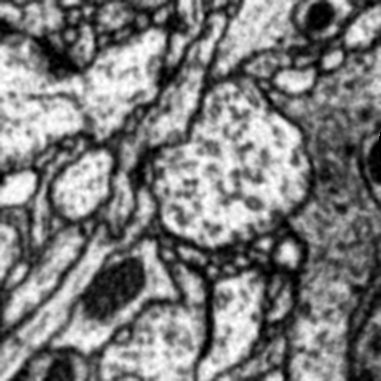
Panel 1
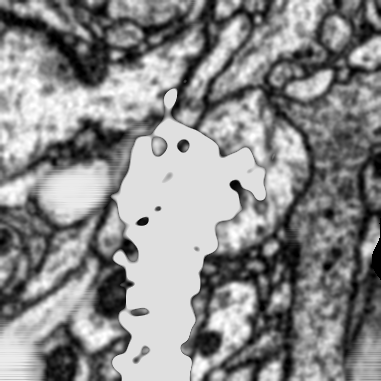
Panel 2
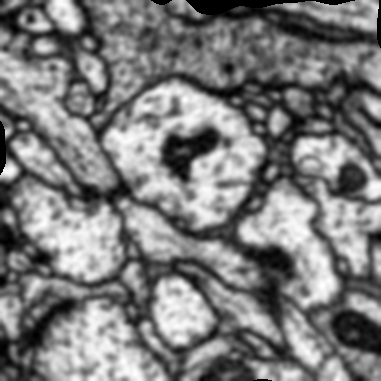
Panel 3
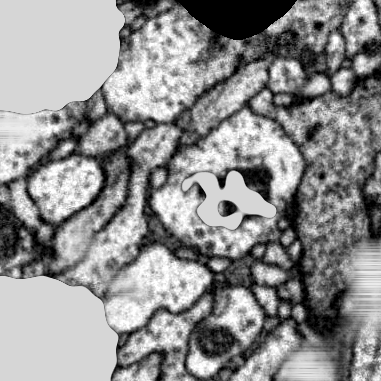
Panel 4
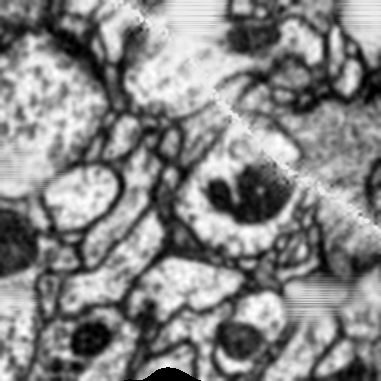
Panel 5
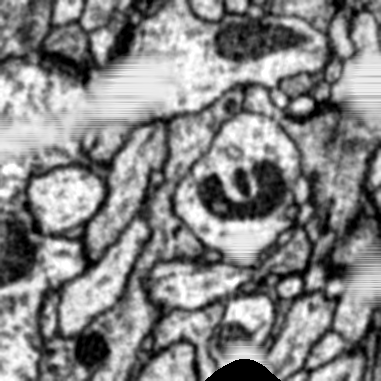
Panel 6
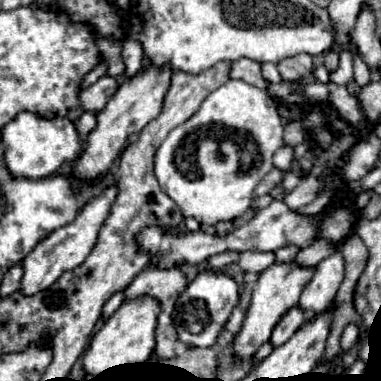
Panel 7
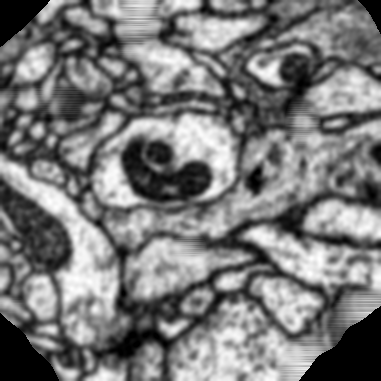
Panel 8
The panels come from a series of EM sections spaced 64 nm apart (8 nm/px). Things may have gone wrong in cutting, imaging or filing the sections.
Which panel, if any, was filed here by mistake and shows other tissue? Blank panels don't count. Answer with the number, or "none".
none

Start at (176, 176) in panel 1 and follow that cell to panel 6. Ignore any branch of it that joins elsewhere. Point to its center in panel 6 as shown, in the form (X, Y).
(236, 199)

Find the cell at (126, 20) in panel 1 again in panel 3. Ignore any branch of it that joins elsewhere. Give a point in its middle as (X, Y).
(18, 260)

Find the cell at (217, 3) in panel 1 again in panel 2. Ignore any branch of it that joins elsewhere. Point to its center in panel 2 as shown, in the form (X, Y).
(256, 4)

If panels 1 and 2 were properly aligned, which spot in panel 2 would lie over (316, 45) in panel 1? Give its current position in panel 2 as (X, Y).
(324, 60)

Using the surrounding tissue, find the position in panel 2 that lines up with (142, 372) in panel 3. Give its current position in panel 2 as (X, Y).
(6, 162)

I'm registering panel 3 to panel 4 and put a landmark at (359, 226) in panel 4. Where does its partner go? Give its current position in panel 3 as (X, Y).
(227, 26)

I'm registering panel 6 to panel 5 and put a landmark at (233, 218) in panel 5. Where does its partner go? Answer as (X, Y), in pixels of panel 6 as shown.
(227, 215)

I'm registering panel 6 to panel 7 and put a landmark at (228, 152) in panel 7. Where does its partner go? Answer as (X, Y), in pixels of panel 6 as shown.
(252, 183)

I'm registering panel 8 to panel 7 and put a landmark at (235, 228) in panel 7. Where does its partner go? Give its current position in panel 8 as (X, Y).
(206, 99)

